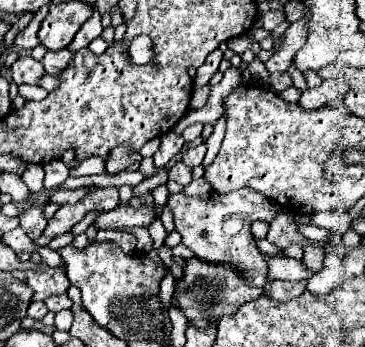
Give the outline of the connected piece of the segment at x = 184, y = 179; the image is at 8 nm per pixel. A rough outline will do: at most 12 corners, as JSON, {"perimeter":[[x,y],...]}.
{"perimeter":[[183,162],[175,164],[169,180],[187,186],[193,174]]}

